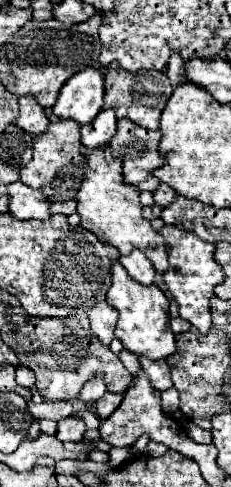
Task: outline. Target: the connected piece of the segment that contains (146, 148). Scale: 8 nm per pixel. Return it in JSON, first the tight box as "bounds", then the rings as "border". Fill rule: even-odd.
{"bounds":[108,119,162,191],"border":[[[118,119],[118,129],[108,143],[112,155],[122,161],[124,183],[138,187],[140,191],[156,191],[160,185],[152,175],[154,169],[162,165],[162,155],[158,153],[162,133],[144,129],[128,119]]]}

